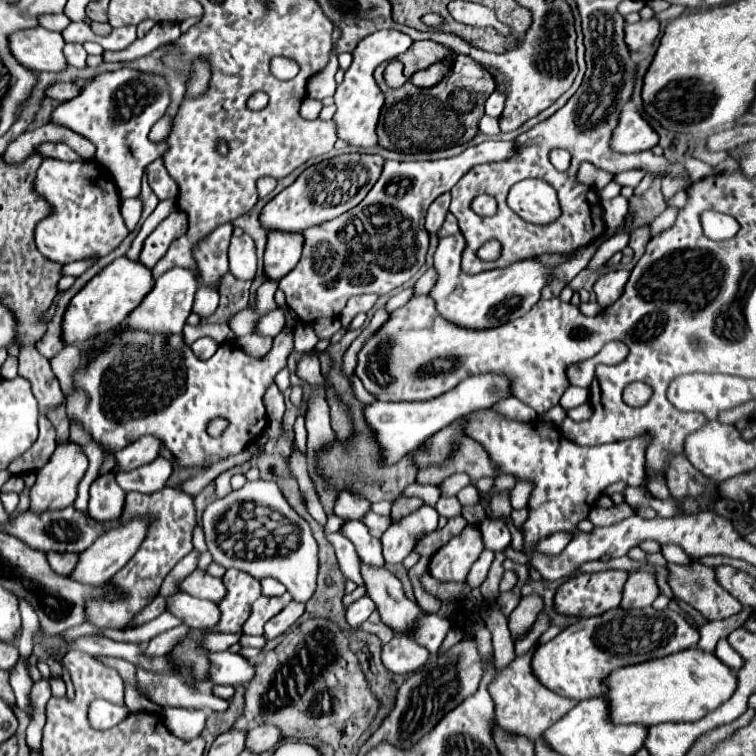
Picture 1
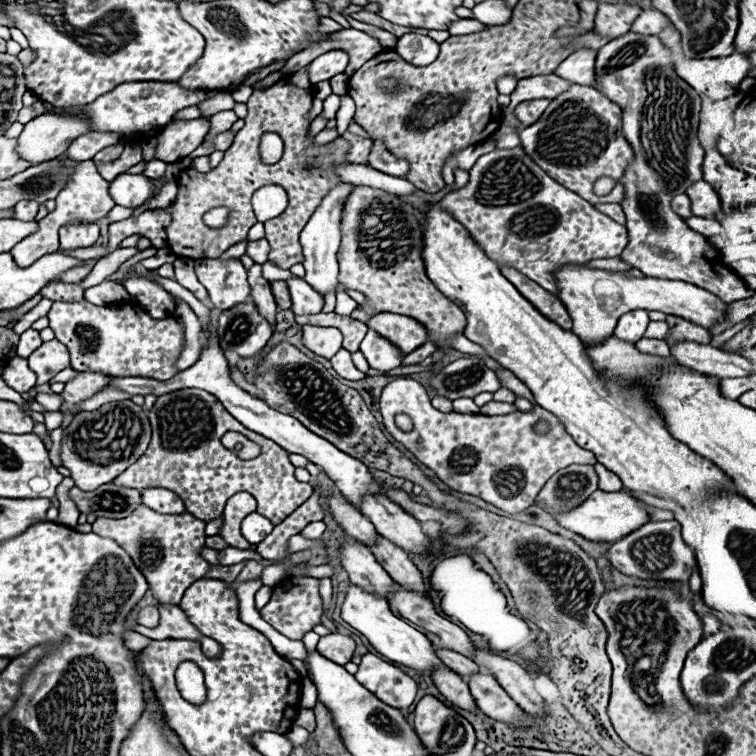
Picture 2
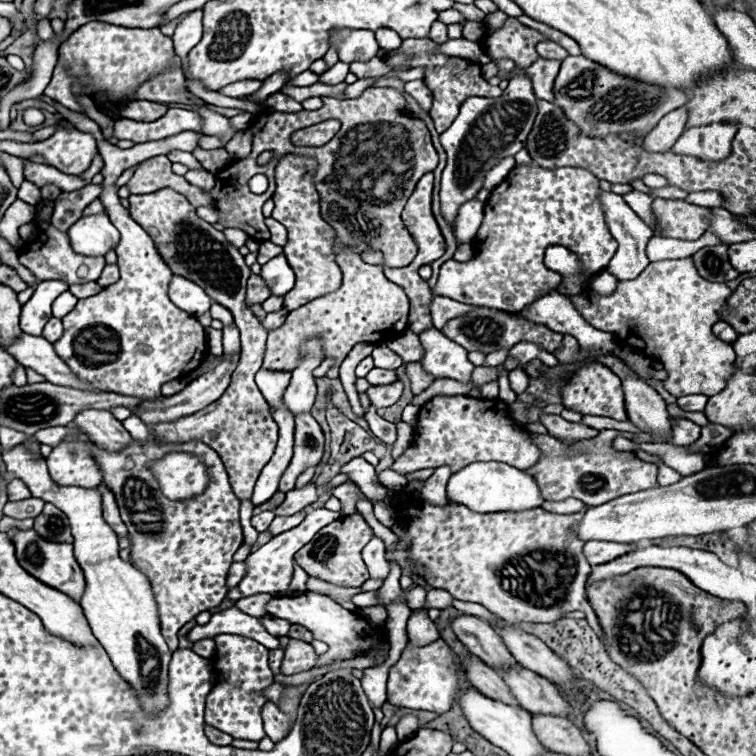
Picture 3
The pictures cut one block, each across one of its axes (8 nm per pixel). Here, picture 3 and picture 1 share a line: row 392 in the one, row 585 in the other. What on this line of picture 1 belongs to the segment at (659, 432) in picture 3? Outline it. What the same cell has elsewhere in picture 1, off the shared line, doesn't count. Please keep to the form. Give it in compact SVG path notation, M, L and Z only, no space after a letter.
M632 572L624 586L622 608L644 608L650 606L660 594L656 576L652 572Z

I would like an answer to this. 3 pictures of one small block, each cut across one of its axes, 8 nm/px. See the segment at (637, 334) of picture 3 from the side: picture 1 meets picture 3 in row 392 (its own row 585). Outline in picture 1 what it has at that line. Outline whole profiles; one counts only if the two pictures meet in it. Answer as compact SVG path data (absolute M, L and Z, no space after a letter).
M692 562L688 568L668 564L668 570L674 596L696 608L706 620L724 620L742 610L740 602L718 586L712 568Z

